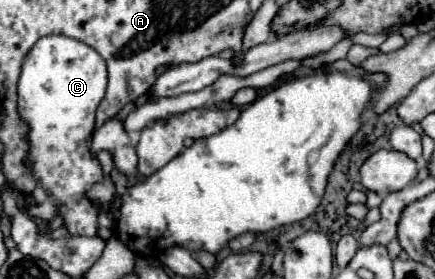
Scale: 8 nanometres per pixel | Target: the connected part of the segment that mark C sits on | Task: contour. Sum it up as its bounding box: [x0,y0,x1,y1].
[17,35,107,235]

